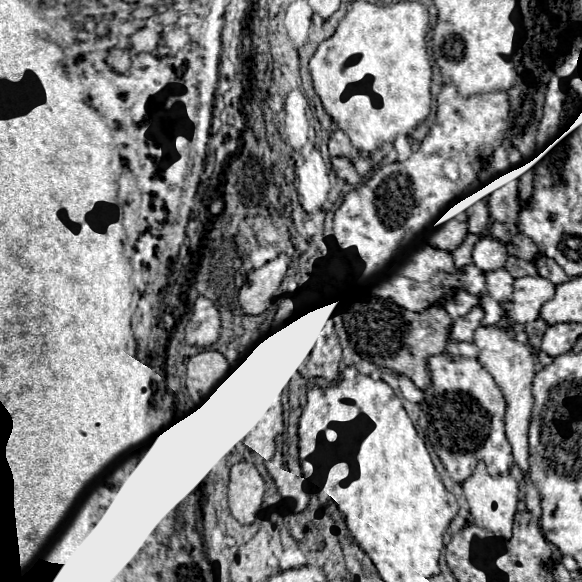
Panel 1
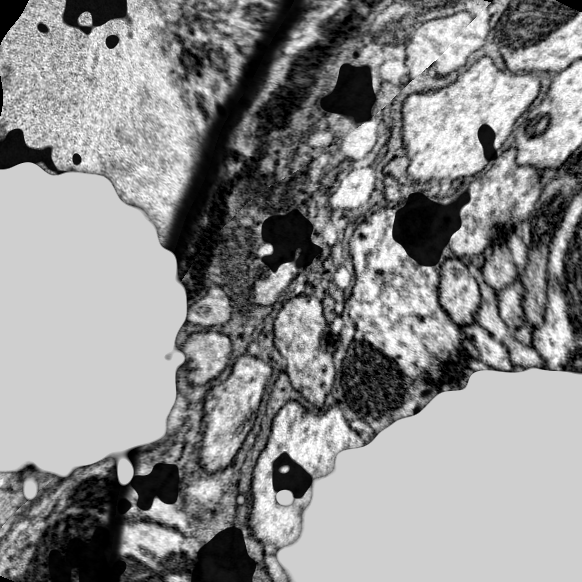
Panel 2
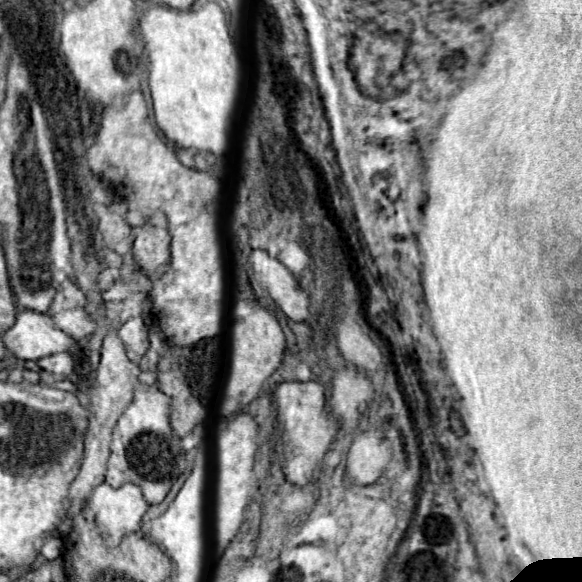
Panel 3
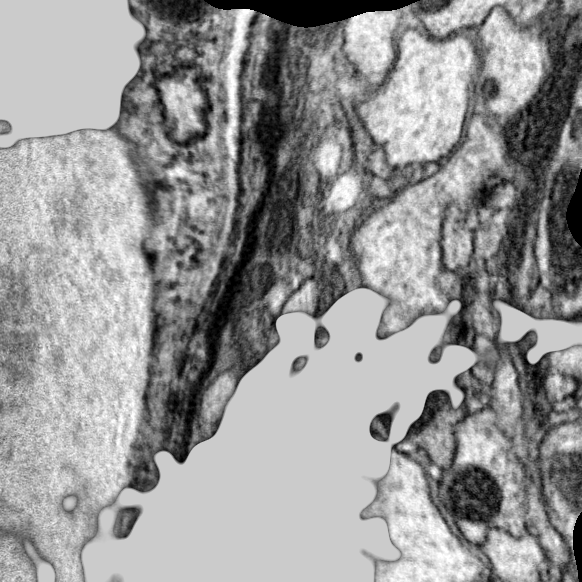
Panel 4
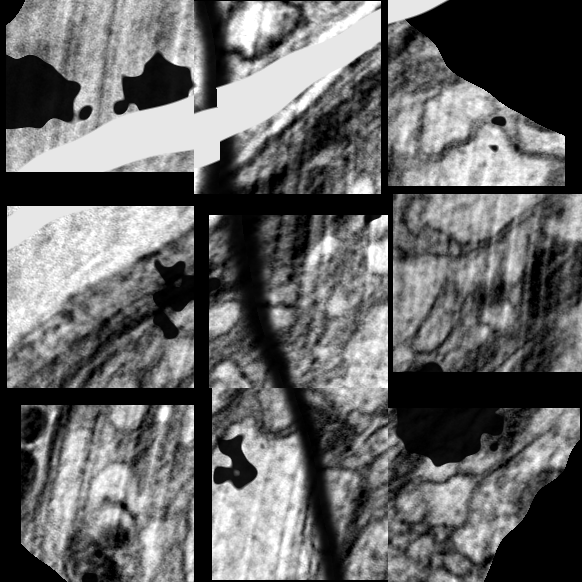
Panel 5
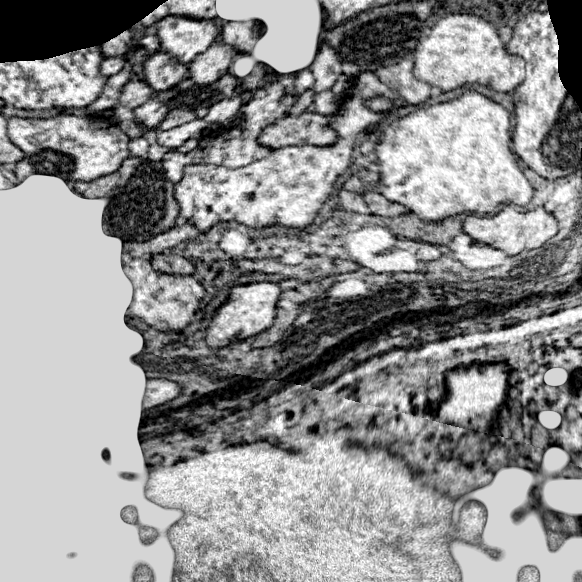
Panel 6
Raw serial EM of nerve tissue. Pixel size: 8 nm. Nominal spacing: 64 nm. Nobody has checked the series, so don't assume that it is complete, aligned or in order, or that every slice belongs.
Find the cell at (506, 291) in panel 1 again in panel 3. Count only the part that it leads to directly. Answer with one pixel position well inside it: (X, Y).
(117, 375)

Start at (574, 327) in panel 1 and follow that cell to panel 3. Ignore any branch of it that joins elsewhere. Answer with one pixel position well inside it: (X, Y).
(60, 364)

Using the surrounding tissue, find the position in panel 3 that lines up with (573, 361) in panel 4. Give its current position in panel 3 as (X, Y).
(39, 343)

